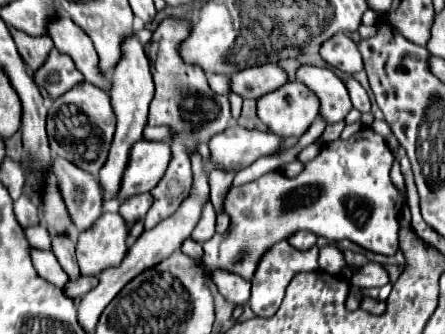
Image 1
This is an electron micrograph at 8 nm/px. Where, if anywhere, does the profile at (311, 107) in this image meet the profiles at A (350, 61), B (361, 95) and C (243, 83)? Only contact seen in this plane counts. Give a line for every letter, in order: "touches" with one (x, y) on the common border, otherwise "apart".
A: apart
B: apart
C: touches (272, 90)

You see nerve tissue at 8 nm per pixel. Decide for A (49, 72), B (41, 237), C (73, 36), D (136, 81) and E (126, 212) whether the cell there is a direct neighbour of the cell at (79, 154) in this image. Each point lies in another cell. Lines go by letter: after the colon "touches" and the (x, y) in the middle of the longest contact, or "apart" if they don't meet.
A: touches (68, 91)
B: apart
C: touches (96, 86)
D: touches (113, 134)
E: apart

